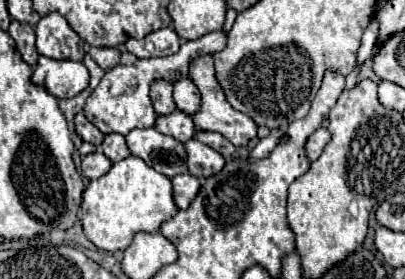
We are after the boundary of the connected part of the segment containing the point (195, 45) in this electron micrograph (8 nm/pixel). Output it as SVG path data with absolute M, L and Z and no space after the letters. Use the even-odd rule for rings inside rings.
M212 31L196 41L184 41L180 51L170 55L170 57L154 57L154 59L138 59L132 65L116 65L110 69L98 87L92 91L92 95L86 99L84 105L84 115L90 123L94 123L104 135L108 133L120 133L128 135L136 127L152 127L156 121L156 113L152 109L148 91L150 91L150 81L152 79L164 79L166 81L176 81L182 77L188 77L188 63L190 59L204 55L204 53L216 53L226 47L226 33L224 31Z

